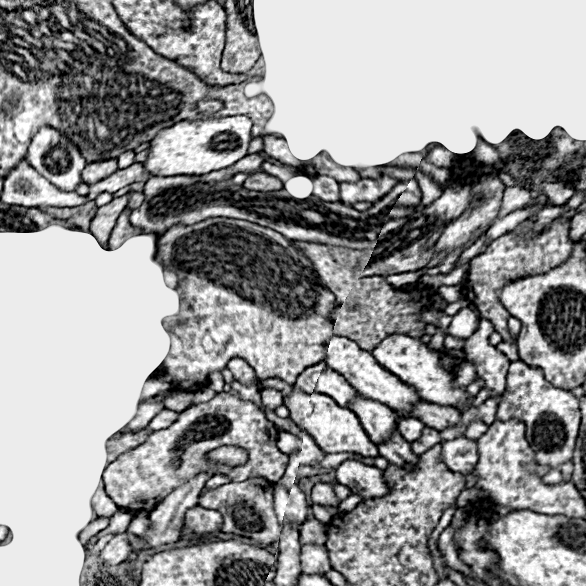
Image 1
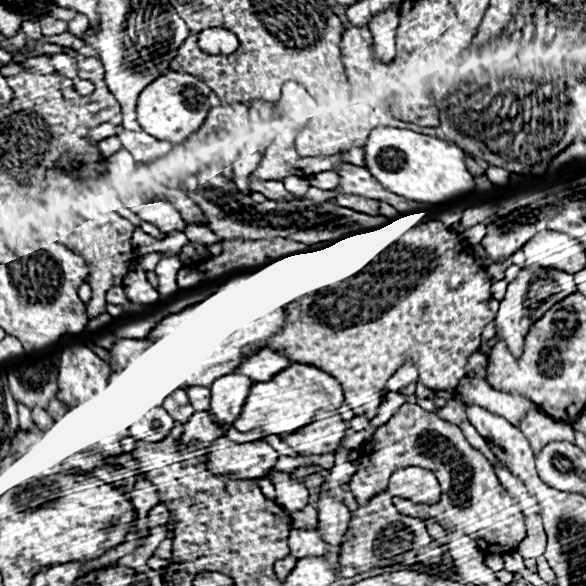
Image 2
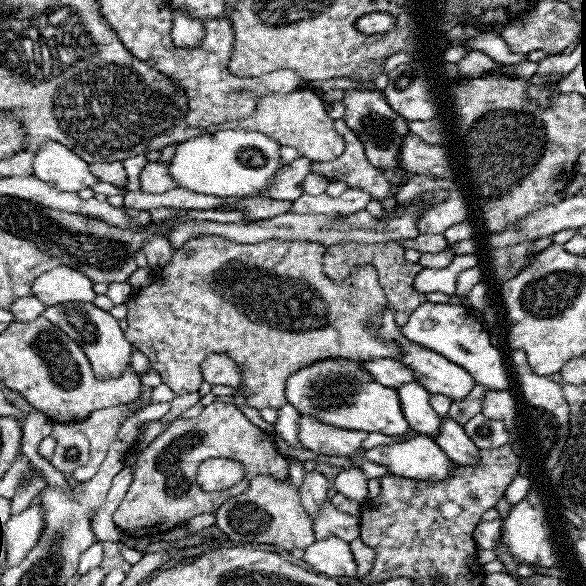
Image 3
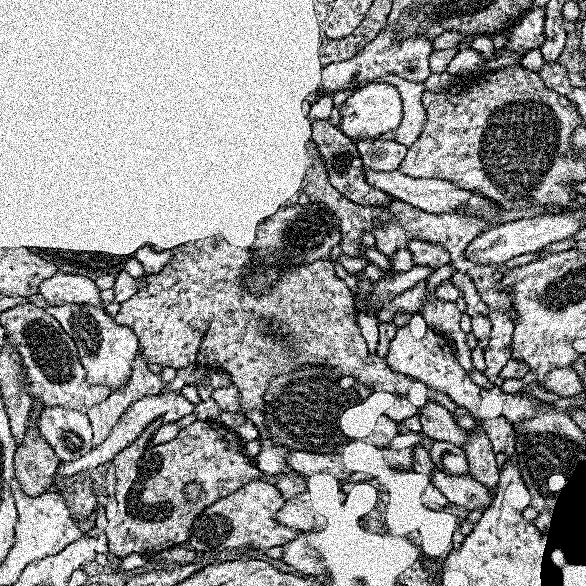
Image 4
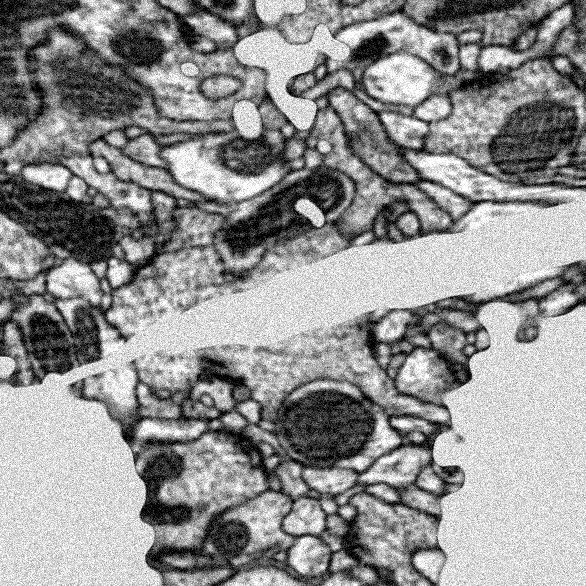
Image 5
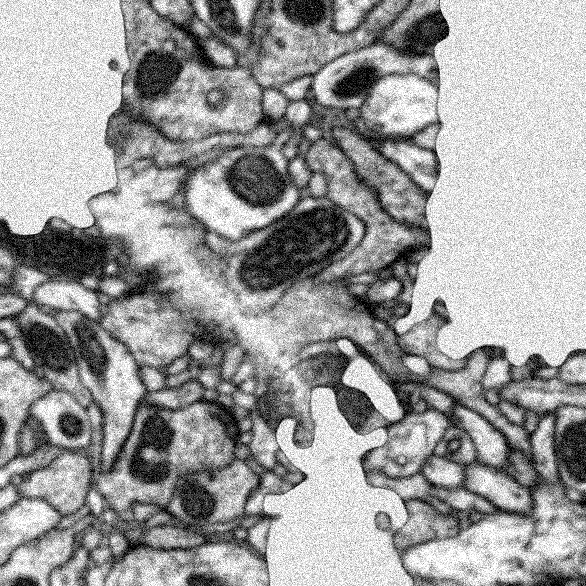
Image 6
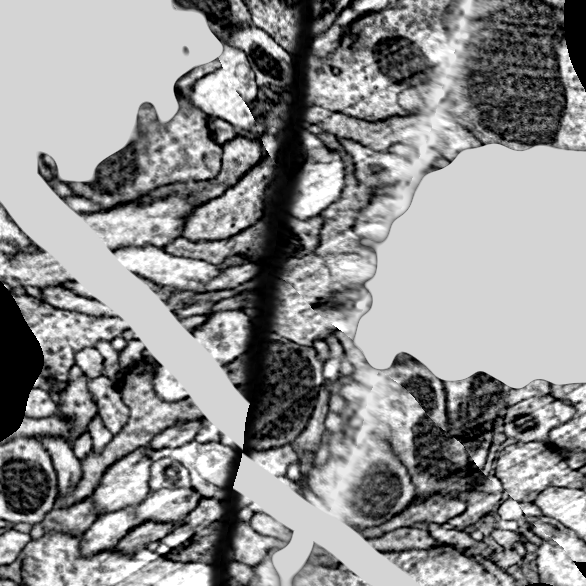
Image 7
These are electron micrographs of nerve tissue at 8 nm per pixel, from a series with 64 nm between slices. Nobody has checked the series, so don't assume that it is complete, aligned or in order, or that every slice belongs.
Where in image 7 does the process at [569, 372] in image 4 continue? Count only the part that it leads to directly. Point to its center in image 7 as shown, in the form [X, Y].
[34, 403]

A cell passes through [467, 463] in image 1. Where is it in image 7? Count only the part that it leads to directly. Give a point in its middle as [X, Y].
[168, 475]

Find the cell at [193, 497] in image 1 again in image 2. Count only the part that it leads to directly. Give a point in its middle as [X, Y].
[469, 562]

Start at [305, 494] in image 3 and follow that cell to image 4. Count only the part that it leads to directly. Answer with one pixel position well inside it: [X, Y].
[288, 485]

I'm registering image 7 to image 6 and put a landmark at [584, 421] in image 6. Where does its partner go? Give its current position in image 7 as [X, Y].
[22, 455]

